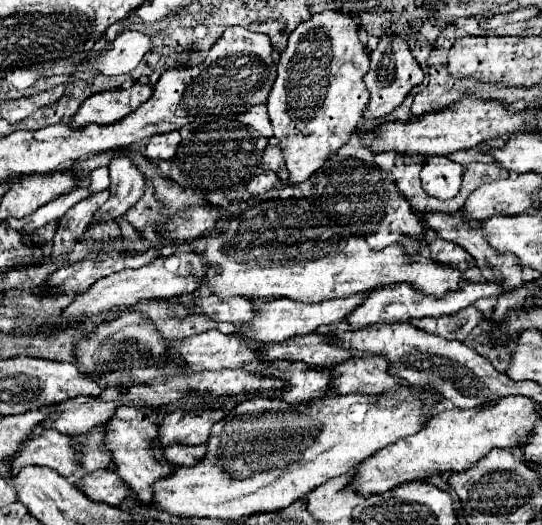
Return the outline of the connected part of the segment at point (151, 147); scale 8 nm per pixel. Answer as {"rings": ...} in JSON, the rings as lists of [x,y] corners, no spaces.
{"rings":[[[177,130],[165,132],[165,134],[155,134],[149,138],[149,142],[145,146],[145,156],[149,160],[169,160],[169,158],[173,158],[179,142],[181,142],[181,134]]]}

